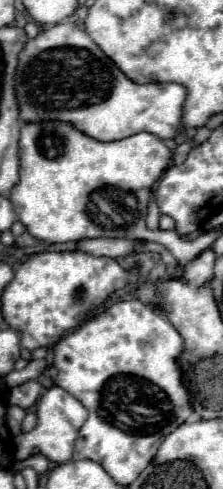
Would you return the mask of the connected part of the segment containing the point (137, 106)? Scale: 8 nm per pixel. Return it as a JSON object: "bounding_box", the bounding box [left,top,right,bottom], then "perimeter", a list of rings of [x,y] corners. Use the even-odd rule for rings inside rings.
{"bounding_box":[16,22,186,142],"perimeter":[[[74,22],[50,26],[34,40],[28,40],[20,52],[16,92],[20,118],[24,122],[66,120],[102,142],[122,140],[138,132],[150,132],[162,140],[172,140],[182,126],[182,106],[186,100],[186,88],[182,84],[132,82]],[[70,70],[80,70],[80,74],[74,74],[72,80]]]}

